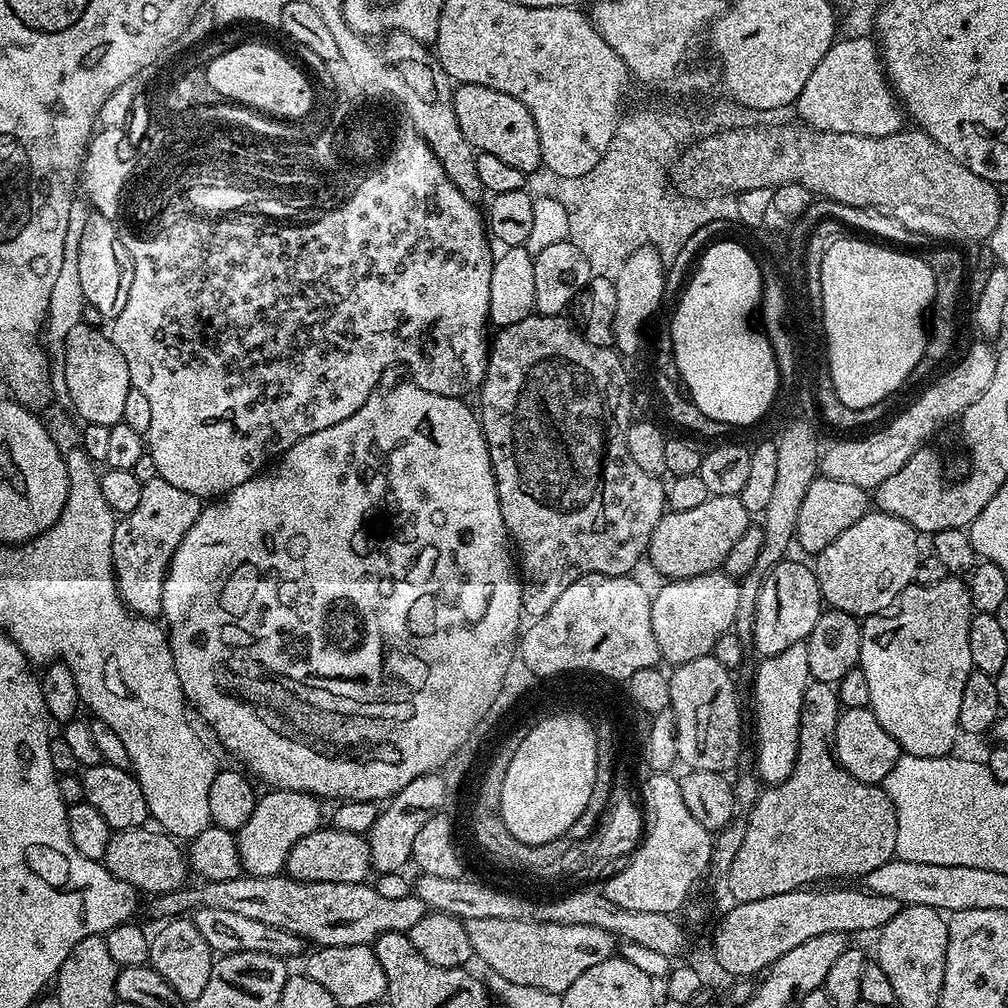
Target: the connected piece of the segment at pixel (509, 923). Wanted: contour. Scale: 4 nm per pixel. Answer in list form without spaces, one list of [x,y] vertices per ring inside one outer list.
[[[470,918],[464,921],[464,929],[468,937],[470,937],[473,957],[477,961],[480,959],[485,964],[485,969],[488,972],[502,974],[502,978],[506,978],[506,982],[514,982],[518,986],[536,986],[538,990],[549,990],[550,993],[558,993],[560,995],[563,995],[564,991],[574,984],[575,979],[580,978],[591,966],[596,966],[599,962],[611,959],[616,950],[616,938],[614,935],[593,925],[566,925],[562,923],[538,922],[537,920],[515,920],[514,918]]]

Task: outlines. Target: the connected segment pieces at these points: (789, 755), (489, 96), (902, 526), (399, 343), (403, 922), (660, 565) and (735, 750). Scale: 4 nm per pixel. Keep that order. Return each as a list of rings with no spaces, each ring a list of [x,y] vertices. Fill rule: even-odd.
[[[804,643],[789,646],[782,654],[765,656],[759,662],[752,682],[752,700],[756,703],[754,771],[765,785],[771,786],[781,784],[794,770],[800,745],[800,714],[812,675]]]
[[[461,84],[452,93],[452,105],[459,129],[477,153],[495,154],[502,158],[502,162],[526,174],[532,174],[535,168],[541,167],[542,146],[538,146],[538,126],[534,126],[530,110],[526,110],[518,98],[510,98],[510,94],[502,94],[502,90],[490,90],[490,86]]]
[[[869,510],[865,516],[858,518],[858,522],[854,522],[854,526],[850,526],[850,530],[838,534],[838,538],[834,538],[826,550],[815,553],[814,571],[823,603],[828,608],[837,608],[857,618],[873,616],[875,612],[886,610],[886,606],[897,600],[902,590],[915,581],[922,559],[919,539],[921,537],[910,526],[910,522],[902,522],[902,518],[894,518],[879,510]]]
[[[417,135],[401,143],[397,157],[390,161],[389,168],[384,168],[382,175],[374,177],[374,182],[361,186],[358,200],[352,200],[348,208],[328,216],[328,220],[320,220],[316,228],[291,232],[267,228],[265,224],[256,224],[256,220],[240,220],[225,215],[223,218],[210,218],[204,224],[195,224],[192,220],[188,220],[188,224],[176,224],[176,228],[168,228],[164,236],[157,240],[144,240],[144,244],[140,244],[140,240],[132,240],[128,232],[120,232],[122,246],[126,246],[132,259],[132,281],[130,298],[126,298],[122,314],[111,321],[110,335],[122,358],[126,358],[132,387],[142,390],[142,395],[150,401],[146,455],[154,458],[157,476],[170,482],[170,486],[178,486],[178,490],[186,490],[186,494],[219,498],[234,490],[234,486],[242,486],[242,482],[260,475],[269,461],[283,456],[294,442],[306,438],[306,434],[326,430],[326,426],[334,426],[334,422],[350,418],[350,414],[354,414],[354,410],[370,398],[374,386],[391,364],[404,365],[412,383],[422,386],[422,390],[430,390],[430,394],[464,398],[467,392],[475,393],[484,383],[488,369],[490,332],[487,328],[490,328],[490,274],[494,259],[485,213],[476,208],[479,208],[477,201],[466,198],[466,194],[450,182],[434,150],[430,150],[428,143]]]
[[[242,874],[222,882],[204,880],[201,885],[201,888],[185,886],[162,894],[155,897],[154,904],[164,918],[184,918],[197,908],[231,910],[242,914],[242,918],[254,918],[254,922],[266,922],[266,926],[293,932],[305,941],[313,940],[313,945],[321,948],[371,945],[387,932],[409,932],[430,911],[422,898],[414,894],[406,898],[386,898],[368,882],[298,882],[286,874]]]
[[[711,495],[706,502],[681,512],[665,511],[650,538],[647,559],[664,575],[673,580],[690,579],[692,576],[717,571],[726,554],[750,527],[750,513],[739,496]]]
[[[709,654],[698,657],[693,661],[675,666],[668,676],[670,686],[670,709],[676,723],[677,754],[679,763],[685,769],[697,772],[710,770],[711,772],[727,773],[728,768],[735,769],[742,755],[740,749],[740,700],[736,697],[736,684],[732,681],[733,673],[722,662],[718,662],[715,655]]]

